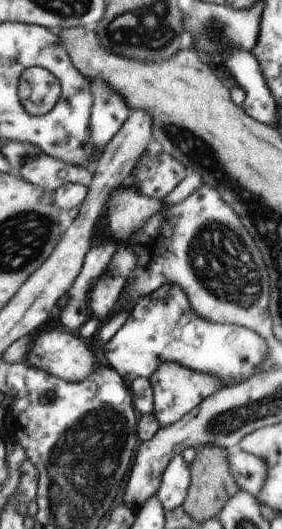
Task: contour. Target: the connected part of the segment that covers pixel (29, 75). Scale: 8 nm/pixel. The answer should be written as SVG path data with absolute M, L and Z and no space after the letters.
M28 67L19 79L18 95L23 108L32 116L47 113L58 100L60 84L45 68Z

